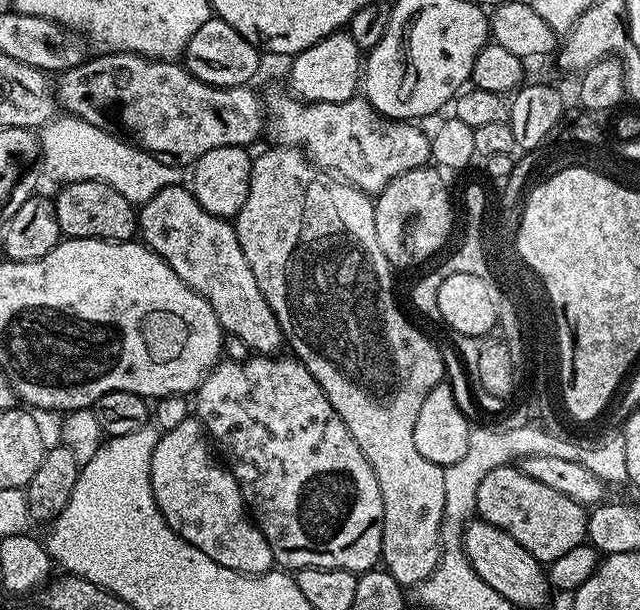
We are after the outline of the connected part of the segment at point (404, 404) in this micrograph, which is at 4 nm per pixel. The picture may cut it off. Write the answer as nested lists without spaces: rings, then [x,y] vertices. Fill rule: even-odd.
[[[270,145],[270,150],[265,150],[261,155],[253,158],[253,167],[251,168],[251,184],[247,188],[247,200],[243,200],[243,208],[238,212],[235,219],[235,229],[239,236],[239,248],[243,248],[243,256],[247,256],[247,264],[251,264],[251,272],[255,276],[255,284],[259,284],[259,292],[263,292],[263,296],[267,300],[267,304],[271,308],[271,312],[275,316],[275,320],[279,324],[284,341],[290,346],[292,353],[297,361],[303,363],[307,368],[307,372],[311,372],[311,376],[315,376],[315,380],[319,384],[319,388],[323,388],[323,392],[327,396],[327,400],[331,400],[331,408],[335,408],[337,415],[343,420],[343,424],[348,428],[349,434],[355,440],[355,444],[359,444],[359,448],[363,452],[363,456],[367,456],[367,464],[371,464],[371,468],[375,472],[375,480],[379,480],[379,492],[383,496],[383,540],[381,541],[381,562],[384,569],[389,571],[391,576],[395,576],[395,580],[402,588],[413,588],[418,584],[425,582],[431,576],[431,572],[435,572],[435,568],[441,559],[441,522],[445,518],[445,501],[443,500],[443,476],[445,475],[445,467],[431,464],[431,460],[426,460],[423,456],[419,456],[419,452],[415,449],[415,420],[419,420],[419,408],[423,408],[423,400],[427,400],[427,392],[431,392],[431,388],[435,388],[445,375],[445,362],[441,359],[441,354],[437,351],[437,346],[425,334],[420,334],[407,319],[401,315],[401,310],[397,307],[397,302],[393,299],[393,274],[387,256],[383,256],[383,248],[379,248],[379,236],[375,236],[375,212],[373,211],[374,199],[370,195],[365,194],[357,186],[353,186],[347,181],[342,180],[338,175],[322,170],[316,166],[314,162],[309,160],[308,154],[304,149],[295,146],[279,146]]]

